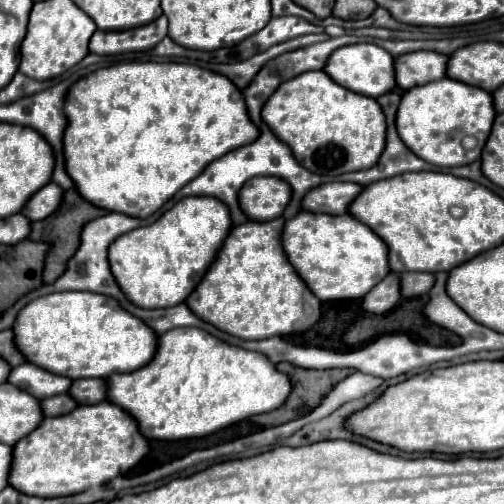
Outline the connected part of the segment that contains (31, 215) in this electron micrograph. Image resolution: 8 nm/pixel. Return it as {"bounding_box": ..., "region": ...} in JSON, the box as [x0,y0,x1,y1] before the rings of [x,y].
{"bounding_box":[21,182,63,222],"region":[[[49,182],[27,200],[27,204],[21,208],[21,214],[27,216],[31,222],[43,220],[59,208],[61,198],[63,198],[63,190],[55,182]]]}

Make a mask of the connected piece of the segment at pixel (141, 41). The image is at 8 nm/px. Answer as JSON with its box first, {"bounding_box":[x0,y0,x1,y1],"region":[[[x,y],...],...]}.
{"bounding_box":[89,16,167,54],"region":[[[159,16],[157,20],[121,32],[97,30],[89,40],[89,52],[93,54],[123,54],[155,48],[167,36],[167,18]]]}

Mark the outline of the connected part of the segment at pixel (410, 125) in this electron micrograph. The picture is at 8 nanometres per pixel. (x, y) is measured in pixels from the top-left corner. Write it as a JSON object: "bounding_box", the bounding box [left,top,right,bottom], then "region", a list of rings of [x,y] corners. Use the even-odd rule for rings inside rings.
{"bounding_box":[395,78,495,168],"region":[[[441,78],[431,84],[423,84],[417,88],[405,90],[401,96],[395,126],[399,132],[399,138],[405,142],[405,146],[419,156],[421,160],[451,168],[451,166],[463,166],[479,160],[481,148],[485,146],[485,138],[489,138],[495,112],[493,102],[489,100],[489,92],[481,92],[481,88],[469,88],[467,84],[461,84],[457,80]],[[473,136],[477,144],[473,148],[463,146],[463,138]]]}

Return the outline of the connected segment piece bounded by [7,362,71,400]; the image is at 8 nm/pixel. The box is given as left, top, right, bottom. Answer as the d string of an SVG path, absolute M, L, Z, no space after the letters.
M29 362L11 368L7 382L29 392L31 396L35 396L39 400L43 400L45 396L57 396L57 392L67 392L69 384L71 384L69 378L55 376Z

